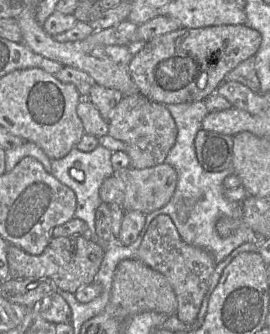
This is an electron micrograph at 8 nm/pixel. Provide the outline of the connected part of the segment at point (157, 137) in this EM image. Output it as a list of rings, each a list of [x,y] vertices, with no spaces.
[[[141,94],[121,98],[108,120],[108,135],[126,145],[130,167],[143,169],[165,162],[177,138],[177,126],[164,104],[151,101]]]

